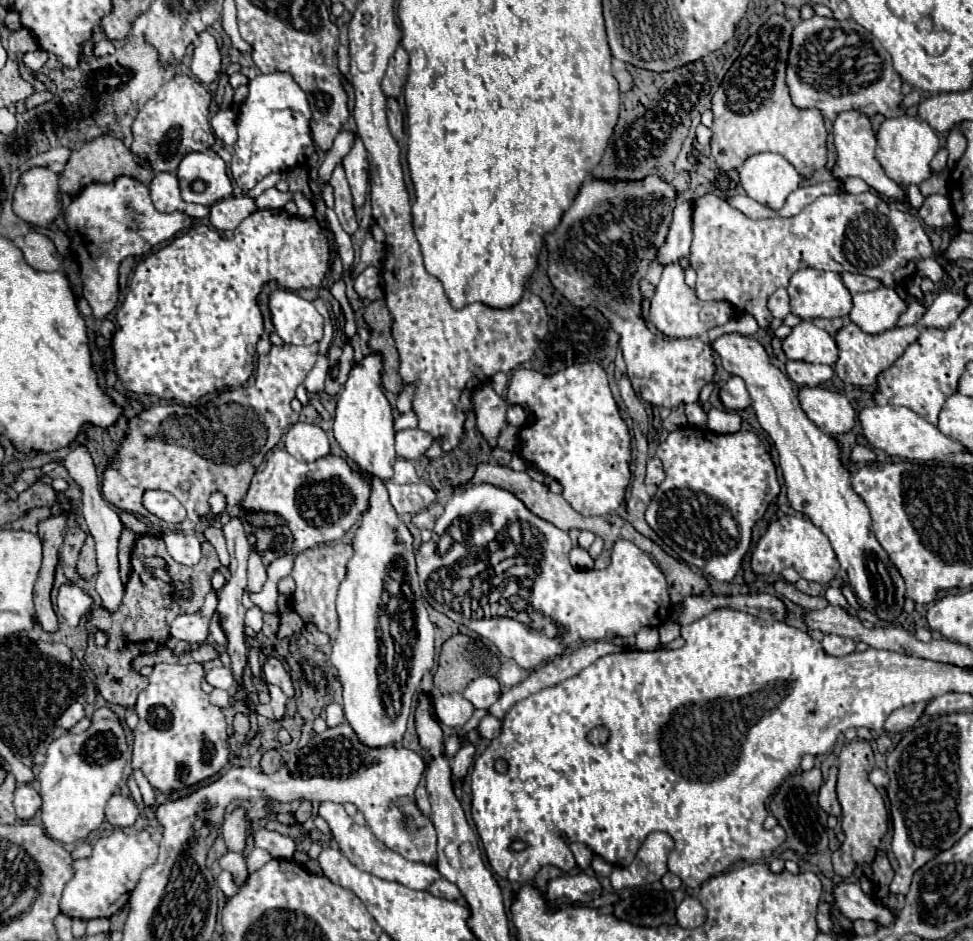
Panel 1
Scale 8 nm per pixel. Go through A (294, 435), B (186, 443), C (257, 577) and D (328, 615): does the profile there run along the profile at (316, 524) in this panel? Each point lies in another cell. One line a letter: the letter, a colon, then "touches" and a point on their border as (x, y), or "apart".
A: touches (302, 459)
B: touches (256, 472)
C: touches (263, 583)
D: touches (308, 548)

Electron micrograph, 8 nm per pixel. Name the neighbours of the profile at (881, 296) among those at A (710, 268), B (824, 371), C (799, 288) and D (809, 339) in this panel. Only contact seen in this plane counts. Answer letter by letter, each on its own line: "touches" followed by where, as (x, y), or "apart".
A: touches (890, 286)
B: apart
C: touches (851, 307)
D: apart

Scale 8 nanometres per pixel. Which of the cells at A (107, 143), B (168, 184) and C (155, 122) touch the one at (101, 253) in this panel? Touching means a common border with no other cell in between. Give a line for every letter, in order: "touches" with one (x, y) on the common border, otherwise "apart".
A: touches (111, 182)
B: touches (168, 212)
C: apart

